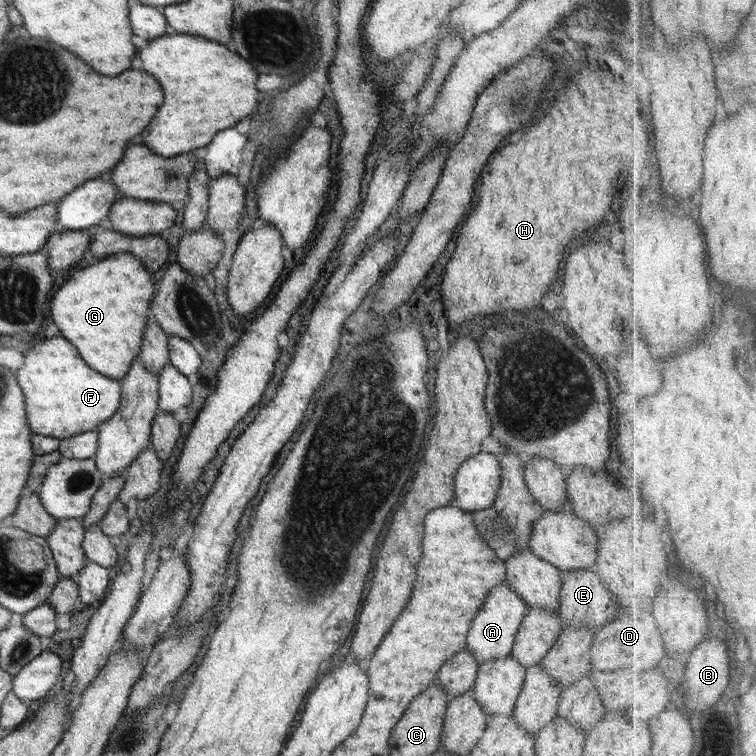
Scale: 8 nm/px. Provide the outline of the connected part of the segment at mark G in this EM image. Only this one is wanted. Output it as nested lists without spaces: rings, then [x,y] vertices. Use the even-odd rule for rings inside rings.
[[[113,254],[72,274],[50,302],[50,316],[62,336],[74,344],[90,368],[108,378],[121,381],[140,354],[146,310],[156,290],[151,273],[134,254]]]

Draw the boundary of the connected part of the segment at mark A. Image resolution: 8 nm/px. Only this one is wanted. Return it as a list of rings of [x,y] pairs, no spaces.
[[[506,581],[494,586],[481,610],[474,617],[470,632],[467,635],[466,648],[476,657],[478,664],[492,659],[507,657],[514,647],[515,637],[529,607],[526,602],[511,590]]]

